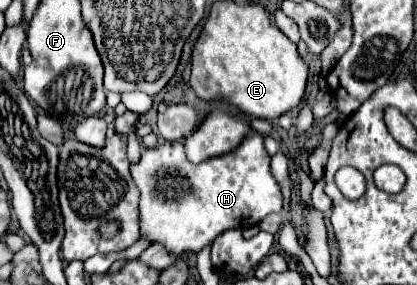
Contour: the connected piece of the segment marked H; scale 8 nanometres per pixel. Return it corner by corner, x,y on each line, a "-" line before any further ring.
250,131
238,149
210,157
200,165
194,165
186,159
182,151
182,143
164,143
154,149
142,149
140,163
132,165
134,183
140,189
140,225
142,235
152,239
152,243
160,243
172,255
182,253
198,253
204,245
210,245
222,231
238,229
246,225
258,225
266,215
278,213
284,207
284,197
276,179
270,173
270,155
262,145
262,135

